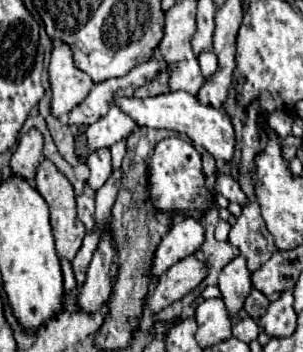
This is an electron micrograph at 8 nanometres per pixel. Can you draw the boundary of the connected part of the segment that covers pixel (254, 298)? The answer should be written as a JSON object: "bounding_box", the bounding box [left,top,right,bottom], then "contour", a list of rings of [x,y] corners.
{"bounding_box":[245,289,269,321],"contour":[[[251,289],[249,297],[247,297],[247,301],[245,301],[245,311],[247,311],[247,315],[249,315],[253,321],[259,321],[259,317],[267,311],[267,307],[269,307],[267,297],[265,297],[263,293],[259,293],[257,289]]]}

